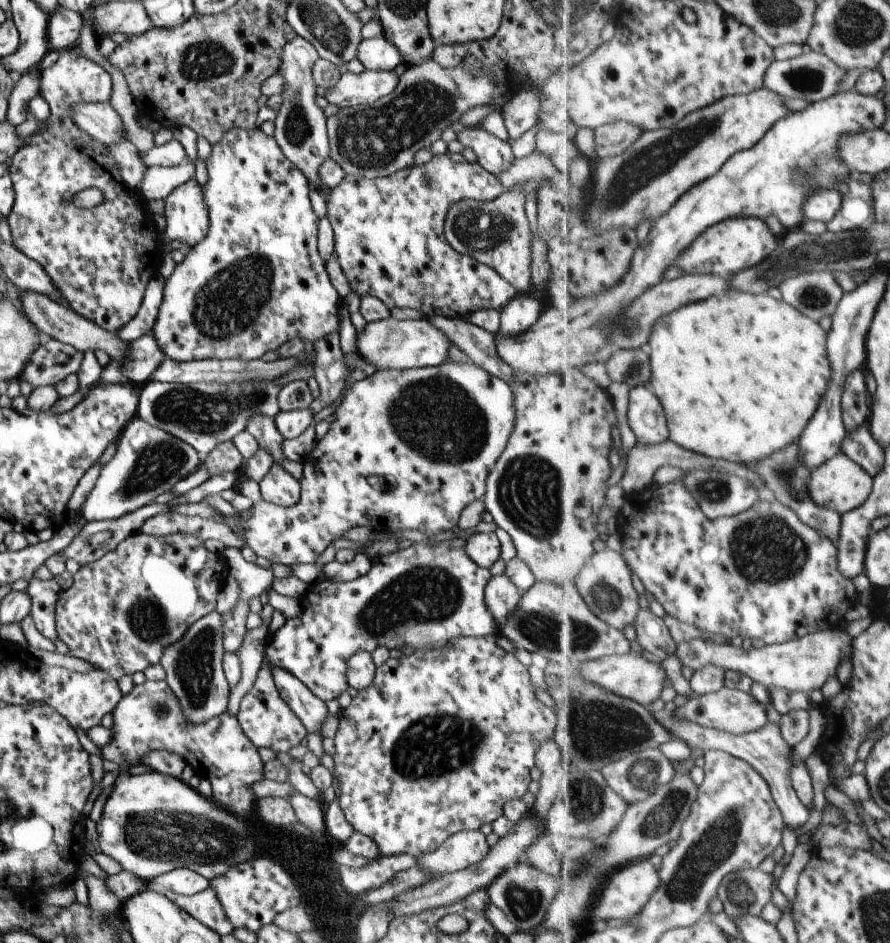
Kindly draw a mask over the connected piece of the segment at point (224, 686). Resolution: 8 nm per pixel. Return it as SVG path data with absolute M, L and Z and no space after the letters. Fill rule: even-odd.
M213 609L196 620L182 637L166 646L159 659L165 671L164 681L176 696L189 723L205 722L226 710L230 686L222 671L222 616Z

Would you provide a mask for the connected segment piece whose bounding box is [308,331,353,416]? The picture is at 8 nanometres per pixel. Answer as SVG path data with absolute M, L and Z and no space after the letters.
M337 331L313 341L309 348L314 353L312 368L320 394L308 406L308 411L314 416L337 399L353 369L349 371L343 363Z

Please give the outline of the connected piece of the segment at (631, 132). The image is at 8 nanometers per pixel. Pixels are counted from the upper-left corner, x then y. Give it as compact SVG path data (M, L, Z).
M615 121L596 128L596 151L599 160L622 155L644 130L633 123Z

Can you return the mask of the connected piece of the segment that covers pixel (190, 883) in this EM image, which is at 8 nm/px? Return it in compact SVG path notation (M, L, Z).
M183 868L173 869L165 874L156 876L150 885L161 890L169 890L178 895L189 896L201 892L209 887L208 880L192 870Z

